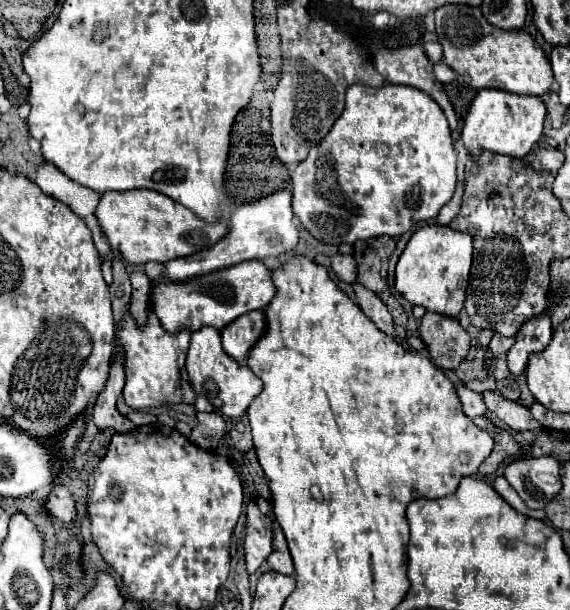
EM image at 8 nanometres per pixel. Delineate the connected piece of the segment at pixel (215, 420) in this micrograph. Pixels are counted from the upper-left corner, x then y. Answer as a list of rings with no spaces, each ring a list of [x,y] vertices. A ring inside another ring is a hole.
[[[198,412],[196,418],[198,418],[198,424],[192,430],[190,442],[196,446],[202,446],[208,452],[214,452],[218,448],[218,444],[226,438],[224,418],[218,412],[212,412],[212,414]]]

